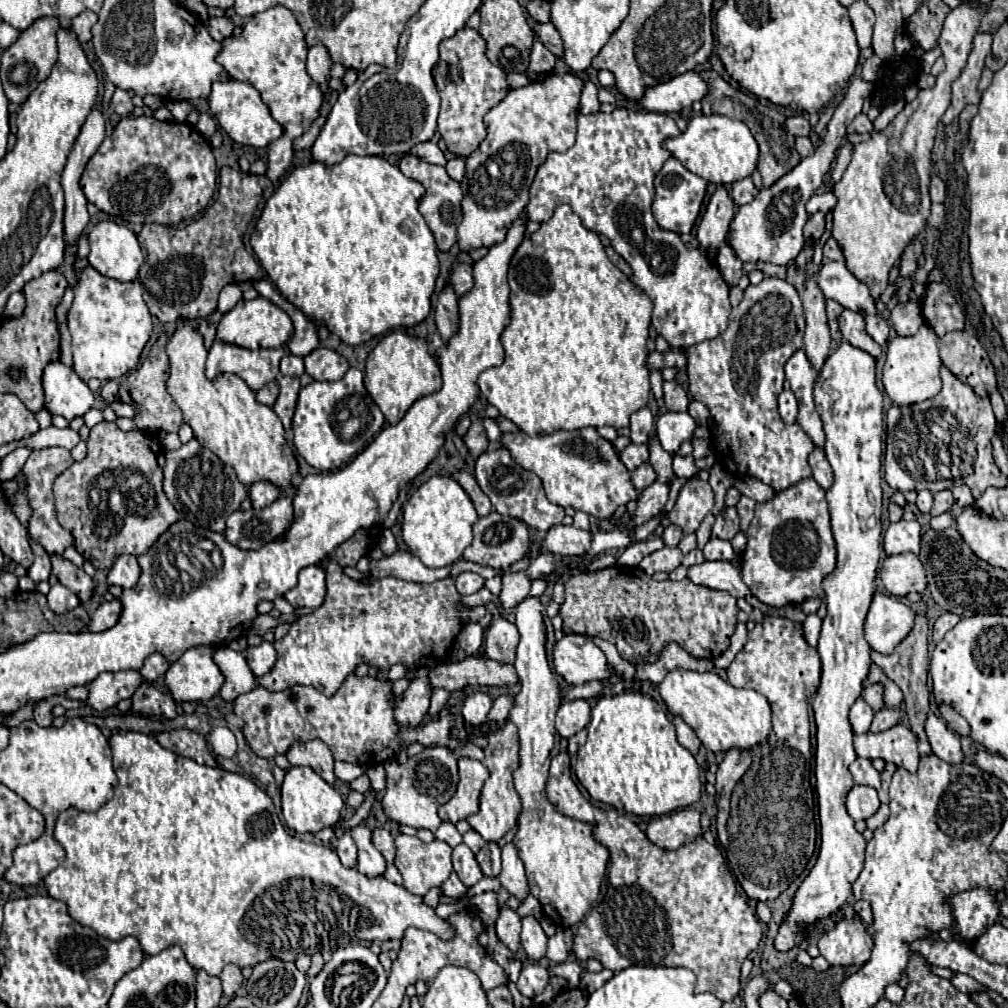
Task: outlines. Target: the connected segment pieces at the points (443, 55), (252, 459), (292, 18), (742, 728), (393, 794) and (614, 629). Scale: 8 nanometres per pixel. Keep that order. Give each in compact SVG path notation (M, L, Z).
M464 27L454 37L440 43L440 59L432 69L438 93L440 93L440 115L438 131L446 141L446 147L456 157L466 157L478 149L480 141L486 137L486 127L482 117L498 105L510 91L506 83L506 73L492 65L486 55L486 43L476 29Z
M182 319L176 331L168 337L166 353L170 359L170 375L166 387L172 399L182 409L184 423L192 427L194 437L198 441L202 437L202 445L206 449L218 455L222 463L232 465L244 485L252 485L260 479L272 481L274 485L282 487L290 485L292 475L298 471L298 465L290 447L286 445L284 427L278 415L274 415L272 407L258 403L256 393L238 375L224 373L214 381L206 377L204 361L208 351L204 347L198 325L190 319Z
M274 5L258 15L252 15L242 27L240 35L230 35L222 43L216 61L228 71L232 79L250 83L262 95L268 105L270 115L282 125L284 133L280 139L268 145L268 179L278 181L290 167L294 149L292 143L304 135L314 119L318 117L322 105L322 91L306 73L306 53L308 43L296 15L282 5Z
M676 667L658 685L658 693L666 705L666 711L672 717L682 717L694 729L702 745L714 753L728 751L732 747L754 747L772 731L770 705L766 697L754 689L736 689L728 681L720 679L714 671L696 673Z
M426 747L422 753L410 757L406 763L398 763L396 759L392 759L384 765L384 769L386 793L382 799L382 807L388 819L416 829L430 829L434 833L442 823L436 813L438 807L444 805L456 793L458 769L454 753L448 747Z
M618 565L568 577L564 583L564 603L560 607L560 617L564 619L566 629L614 643L620 657L626 661L654 661L662 645L666 645L668 641L678 641L694 657L714 659L730 645L730 635L736 627L736 613L736 599L732 595L726 595L726 591L694 585L690 579L656 581L640 567Z

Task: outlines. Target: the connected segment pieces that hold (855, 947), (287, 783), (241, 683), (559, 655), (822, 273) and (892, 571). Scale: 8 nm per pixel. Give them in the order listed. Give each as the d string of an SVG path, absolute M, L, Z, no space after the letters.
M858 917L852 921L842 919L820 935L818 949L830 965L862 965L870 959L874 937Z
M290 767L286 771L280 793L284 821L296 833L318 833L324 827L332 827L340 819L340 811L344 807L344 801L338 791L328 785L312 767Z
M220 647L214 653L214 661L220 667L220 671L226 677L224 687L220 689L220 697L228 703L234 703L234 699L238 695L250 693L254 691L254 687L258 687L254 673L250 671L246 657L238 651L232 651L230 647Z
M564 635L554 643L554 671L570 685L582 685L592 679L606 679L610 665L604 653L582 635Z
M842 261L824 263L818 271L818 285L826 299L834 299L850 311L858 311L862 315L876 313L870 289L866 283L856 279Z
M914 553L888 555L878 571L886 591L896 597L904 597L912 591L924 593L926 589L926 573L924 565Z

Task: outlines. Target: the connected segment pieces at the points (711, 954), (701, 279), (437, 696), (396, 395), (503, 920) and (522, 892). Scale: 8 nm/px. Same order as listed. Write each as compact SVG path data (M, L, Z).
M558 753L550 765L548 777L548 797L556 805L556 809L572 819L586 821L596 825L594 837L608 847L610 851L610 875L608 875L608 891L600 905L596 905L584 921L578 923L574 935L574 955L578 961L598 959L606 969L622 971L630 965L666 965L666 967L686 967L692 969L698 977L696 993L710 991L720 1001L732 1001L740 991L740 965L744 957L756 949L762 941L762 925L746 899L738 893L736 881L716 845L710 845L702 835L692 839L690 843L666 851L646 837L636 823L628 817L616 813L614 809L602 811L594 807L588 799L582 797L576 783L572 781L568 753Z
M618 107L610 115L598 111L592 115L578 115L578 135L574 147L564 153L550 153L546 163L538 169L536 179L530 187L530 203L526 207L526 215L530 221L546 223L558 205L570 205L572 211L582 219L582 225L594 233L602 233L610 239L612 247L618 255L626 259L632 269L630 281L644 291L654 303L652 311L652 327L656 335L662 335L670 347L678 347L678 351L686 351L686 347L698 345L706 339L718 337L728 327L730 303L728 291L730 287L722 279L718 265L700 253L698 249L688 249L676 233L662 231L652 217L652 197L654 197L654 177L662 169L664 161L670 157L666 149L662 149L662 141L666 137L678 137L680 129L674 119L664 113L640 113L628 107Z
M434 689L434 693L432 693L432 703L430 703L430 711L428 711L428 715L438 715L438 711L440 711L440 709L446 705L448 697L450 697L450 691L446 691L446 689Z
M396 329L390 331L368 355L364 385L372 395L372 399L376 401L376 405L380 407L380 411L384 413L386 421L394 425L398 423L398 419L402 419L402 415L406 415L406 411L412 407L414 401L434 391L440 391L442 375L436 357L430 355L428 351L426 339L406 335L404 331Z
M502 905L498 919L496 919L496 933L500 937L500 941L510 949L510 951L518 951L520 949L520 915L516 911L512 911L510 907Z
M506 843L502 847L502 873L498 875L504 889L510 891L510 895L516 895L520 901L528 895L528 881L524 875L524 863L518 857L518 849L514 843Z

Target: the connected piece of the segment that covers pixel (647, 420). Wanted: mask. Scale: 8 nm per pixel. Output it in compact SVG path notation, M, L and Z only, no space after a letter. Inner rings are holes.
M648 407L638 409L632 417L630 417L630 439L632 443L646 443L650 439L650 433L654 429L654 417L650 413Z

